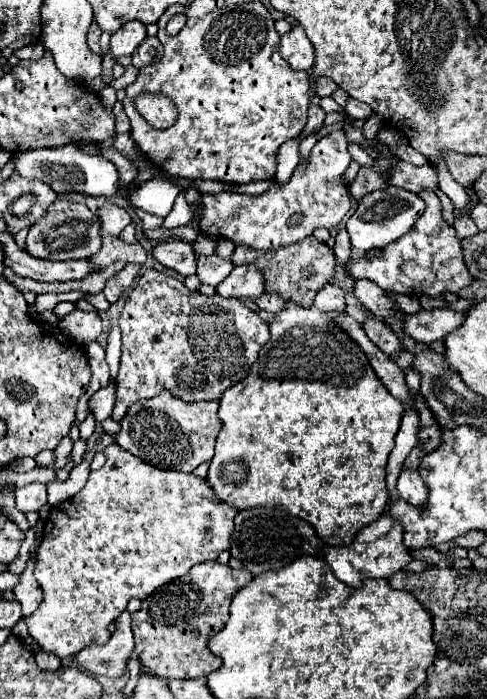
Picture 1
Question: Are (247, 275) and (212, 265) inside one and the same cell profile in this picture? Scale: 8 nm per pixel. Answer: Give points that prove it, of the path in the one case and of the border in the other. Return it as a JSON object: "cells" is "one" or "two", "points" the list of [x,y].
{"cells":"two","points":[[215,287],[218,287],[218,284],[224,281],[224,278],[226,278],[226,276],[230,274],[230,272],[235,268],[235,266]]}

